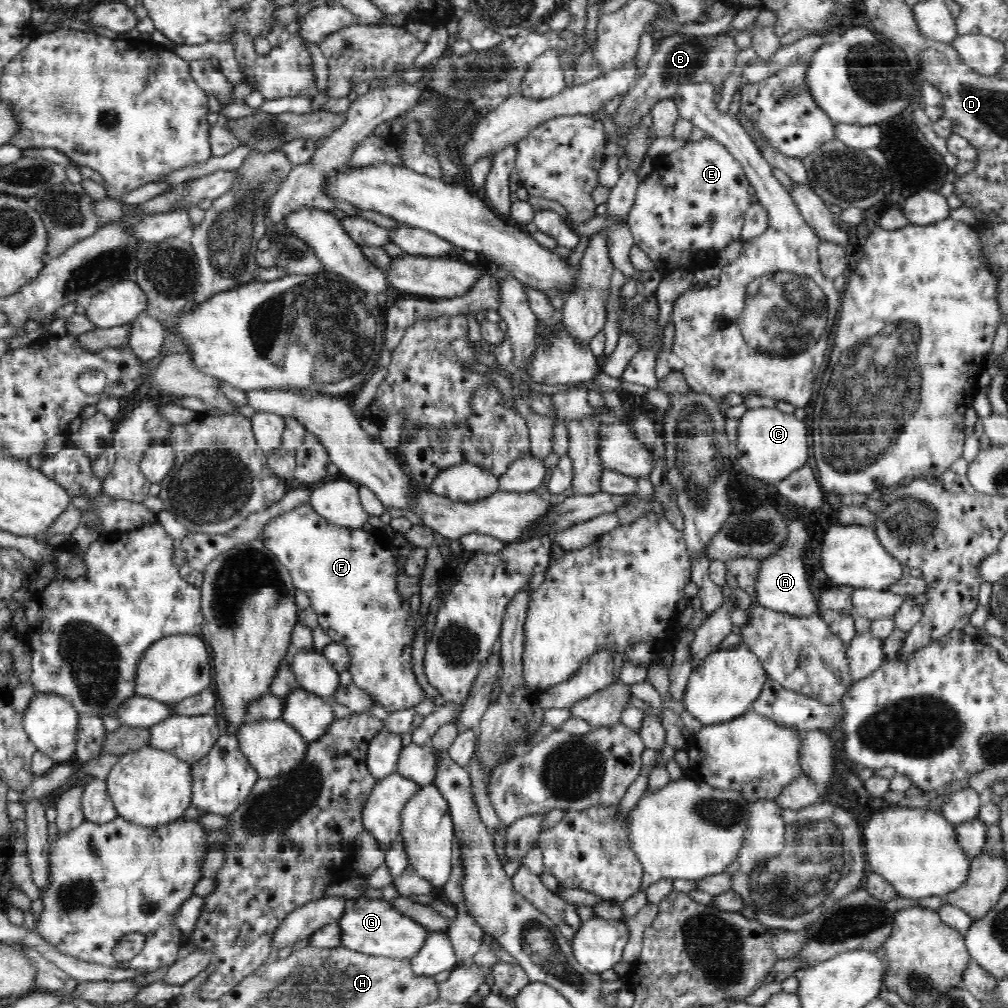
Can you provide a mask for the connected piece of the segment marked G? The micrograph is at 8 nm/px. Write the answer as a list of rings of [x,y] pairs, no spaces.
[[[364,896],[353,900],[337,923],[342,930],[341,946],[367,955],[386,956],[386,958],[392,959],[412,960],[413,956],[425,946],[431,935],[425,925],[420,924],[413,917],[406,916],[388,901],[369,899]]]

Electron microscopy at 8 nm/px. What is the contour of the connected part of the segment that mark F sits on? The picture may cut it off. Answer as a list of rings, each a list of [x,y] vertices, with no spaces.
[[[300,504],[268,521],[257,538],[286,567],[292,584],[310,597],[319,626],[332,638],[332,642],[346,645],[350,653],[349,672],[358,688],[365,690],[375,704],[389,711],[408,709],[424,700],[424,690],[416,682],[410,664],[410,644],[418,618],[414,616],[412,620],[408,616],[408,604],[402,604],[398,598],[396,560],[388,548],[378,544],[376,534],[372,536],[370,531],[364,531],[361,527],[338,526],[316,513],[310,504]]]

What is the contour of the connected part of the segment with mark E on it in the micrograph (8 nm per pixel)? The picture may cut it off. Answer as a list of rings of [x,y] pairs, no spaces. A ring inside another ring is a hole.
[[[714,137],[687,141],[684,146],[653,161],[654,175],[646,177],[637,188],[634,204],[626,220],[633,241],[648,254],[662,278],[670,268],[683,267],[694,273],[716,263],[718,252],[740,239],[746,209],[750,201],[750,183],[742,165],[728,148]]]

